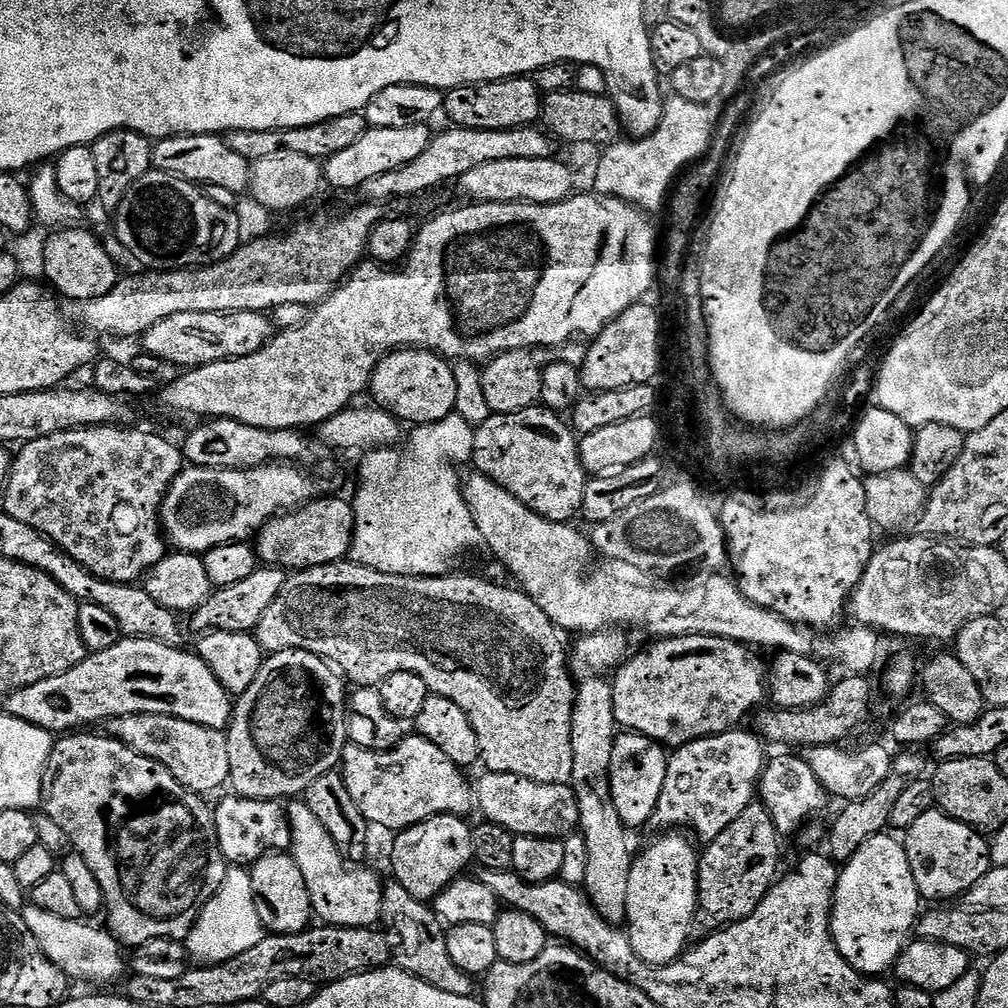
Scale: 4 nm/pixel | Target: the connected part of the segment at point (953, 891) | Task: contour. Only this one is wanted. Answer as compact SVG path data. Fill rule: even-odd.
M933 810L922 814L914 826L903 833L902 843L914 882L921 897L928 902L952 902L963 897L993 867L989 856L989 841L975 828L950 818L944 812Z

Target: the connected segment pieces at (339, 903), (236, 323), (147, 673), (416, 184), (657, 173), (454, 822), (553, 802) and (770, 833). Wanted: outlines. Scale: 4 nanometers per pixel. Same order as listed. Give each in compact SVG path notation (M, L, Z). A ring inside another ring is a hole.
M292 802L287 805L286 811L292 831L290 855L294 862L298 862L306 890L310 890L313 913L323 923L339 928L370 928L379 925L384 897L382 880L368 866L350 867L348 861L342 858L334 838L330 838L326 826L322 826L318 814L314 814L308 804Z
M191 312L190 314L174 314L170 318L162 318L142 337L143 351L157 356L163 360L165 365L177 364L180 370L191 370L200 368L203 364L213 364L223 360L234 358L246 358L258 350L262 350L272 340L274 329L272 329L271 315L262 312Z
M121 638L117 644L110 646L110 650L85 656L81 664L54 678L42 678L42 682L34 682L34 686L11 692L3 704L7 715L22 718L22 722L30 722L53 734L68 734L73 730L87 729L84 728L87 724L96 724L99 720L107 722L116 716L134 714L173 716L198 726L224 730L231 725L234 711L234 697L225 690L222 682L218 682L218 678L214 678L214 670L210 670L210 666L206 666L204 659L195 651L187 652L184 646L163 644L157 640L131 638Z
M448 126L445 132L437 131L433 135L430 146L422 152L414 162L406 162L398 170L390 170L390 174L378 174L378 178L370 178L358 189L359 195L368 202L380 200L404 200L407 196L420 196L439 184L459 181L462 174L483 166L486 162L502 162L505 158L542 158L553 159L551 135L539 132L539 127L511 128L510 130L466 130Z
M675 94L667 97L664 106L664 117L660 120L660 126L647 138L636 138L633 144L622 144L615 142L607 145L600 156L600 161L596 164L596 188L595 191L602 196L613 196L619 200L624 200L628 204L635 204L637 208L648 214L656 214L656 211L669 199L670 189L674 181L689 166L696 163L701 156L707 152L712 145L714 135L713 109L707 104L690 102L690 98L682 98Z
M442 814L426 822L395 833L392 844L392 872L395 883L406 886L414 898L425 902L435 901L455 880L465 875L464 867L474 860L473 825L463 816Z
M485 771L483 775L480 781L475 781L474 787L479 811L484 811L483 819L487 823L502 826L515 837L567 838L579 829L580 806L571 783L543 784L509 772Z
M754 802L737 820L730 822L718 838L710 841L705 852L703 849L698 873L698 924L705 928L705 933L719 932L729 924L737 924L754 914L781 875L780 843L782 837L772 815L764 809L763 803Z

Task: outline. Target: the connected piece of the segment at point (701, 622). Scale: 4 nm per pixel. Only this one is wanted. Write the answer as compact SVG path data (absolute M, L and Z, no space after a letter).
M472 474L472 477L467 477L466 483L463 485L464 500L470 506L470 512L474 518L476 525L480 530L480 537L483 543L488 544L488 548L497 556L498 559L504 563L504 568L513 576L515 583L519 585L525 594L531 598L538 606L542 606L542 610L546 614L546 618L550 618L550 622L554 622L560 628L563 628L565 633L572 634L591 634L604 630L633 630L632 628L642 628L646 632L653 632L653 637L667 638L669 636L717 636L718 638L726 638L727 640L737 640L740 644L751 646L753 649L761 650L760 648L772 648L771 650L781 650L783 652L794 652L796 654L806 654L807 656L813 655L817 650L816 636L817 633L807 626L799 624L791 624L786 618L782 618L778 614L774 614L768 608L758 606L754 602L750 602L750 598L746 598L740 592L739 583L735 579L720 576L724 574L704 574L708 576L696 576L689 584L684 584L681 588L675 588L674 585L668 584L665 588L655 588L652 584L631 584L628 580L615 580L610 573L604 568L595 568L592 565L592 556L594 557L594 549L592 541L587 535L584 536L578 529L572 528L571 523L559 524L558 522L550 522L546 518L542 518L538 514L534 514L534 510L530 510L530 506L526 506L522 502L518 502L518 498L514 498L514 494L510 494L506 490L502 490L502 486L498 486L498 482L494 482L490 478L479 474Z

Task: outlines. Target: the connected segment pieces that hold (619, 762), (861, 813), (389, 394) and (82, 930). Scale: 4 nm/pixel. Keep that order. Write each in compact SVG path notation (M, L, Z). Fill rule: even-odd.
M625 731L617 735L614 746L614 758L610 758L610 782L614 806L618 806L618 818L630 830L636 830L652 819L658 806L658 798L662 794L662 786L666 782L669 753L665 745L639 736L637 732Z
M904 750L893 759L892 773L890 778L886 778L886 782L882 782L882 786L878 786L878 790L874 790L874 794L870 794L861 800L854 800L843 805L844 809L840 812L840 817L832 826L832 834L827 835L826 844L830 849L830 855L837 862L846 862L855 854L858 849L866 842L870 842L870 838L881 835L892 823L892 811L898 797L901 796L902 790L906 790L906 786L910 786L916 780L925 779L929 775L928 760L916 750Z
M397 348L383 356L372 375L371 392L379 407L408 426L433 424L456 411L453 365L424 348Z
M35 906L25 907L22 915L42 954L46 954L46 958L54 962L54 966L58 966L73 981L97 980L100 984L112 984L120 975L125 975L126 956L125 953L124 956L120 953L122 945L103 927L95 928L92 925L95 923L85 922L83 919L58 918L58 914L50 914L50 910Z

